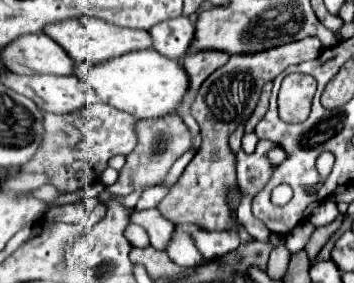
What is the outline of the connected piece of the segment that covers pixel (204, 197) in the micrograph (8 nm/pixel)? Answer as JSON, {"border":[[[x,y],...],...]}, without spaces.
{"border":[[[305,38],[293,44],[283,44],[277,48],[269,48],[265,52],[255,54],[235,54],[229,58],[225,66],[215,70],[199,88],[191,114],[201,128],[203,144],[197,150],[195,158],[187,164],[181,178],[175,182],[171,192],[159,202],[161,214],[173,224],[195,224],[203,230],[229,230],[237,224],[241,236],[249,236],[247,230],[233,218],[227,196],[237,188],[237,158],[231,152],[227,140],[233,130],[255,110],[261,90],[267,82],[271,82],[277,74],[281,74],[289,64],[299,64],[305,60],[313,60],[321,54],[321,42],[313,38]]]}

